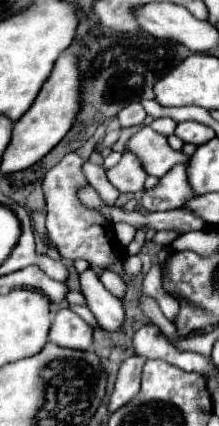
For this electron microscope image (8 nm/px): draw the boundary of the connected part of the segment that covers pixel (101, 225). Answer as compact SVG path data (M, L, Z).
M68 153L44 177L42 187L46 197L46 209L48 209L48 217L46 217L48 239L52 245L58 247L64 259L72 259L72 261L88 259L90 265L108 267L112 259L120 257L120 245L110 245L110 243L116 243L112 225L108 225L108 221L102 215L98 215L98 211L84 207L76 197L76 191L82 185L86 185L82 165L84 165L84 159L78 153Z

